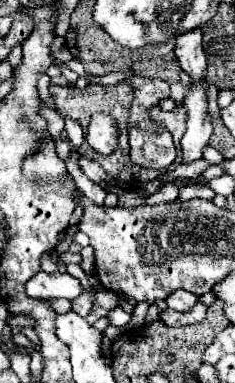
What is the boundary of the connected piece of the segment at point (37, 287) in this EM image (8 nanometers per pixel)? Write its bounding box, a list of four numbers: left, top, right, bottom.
[25,271,83,301]

